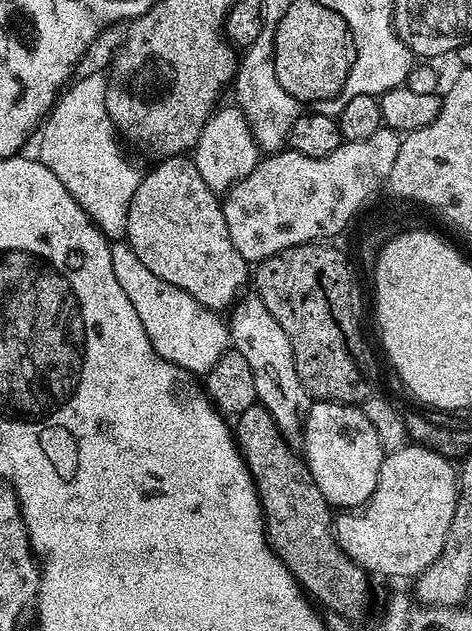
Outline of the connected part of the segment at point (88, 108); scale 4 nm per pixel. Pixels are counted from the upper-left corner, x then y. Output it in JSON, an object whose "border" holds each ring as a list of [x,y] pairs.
{"border":[[[93,72],[82,80],[76,80],[62,91],[40,125],[39,159],[51,174],[55,174],[55,178],[59,178],[59,182],[63,182],[63,186],[67,186],[71,198],[83,206],[87,215],[97,223],[99,231],[110,241],[117,242],[125,236],[131,198],[135,198],[143,172],[125,157],[117,127],[107,114],[106,77]]]}

